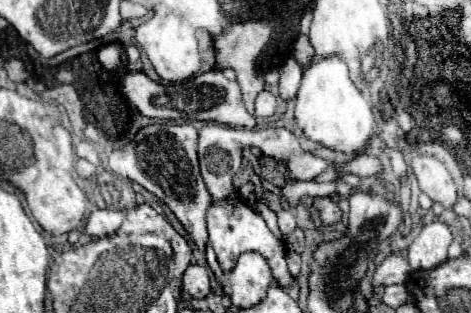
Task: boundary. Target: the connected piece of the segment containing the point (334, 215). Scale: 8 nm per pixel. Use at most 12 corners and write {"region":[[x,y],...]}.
{"region":[[317,198],[315,206],[325,226],[341,220],[331,198]]}

